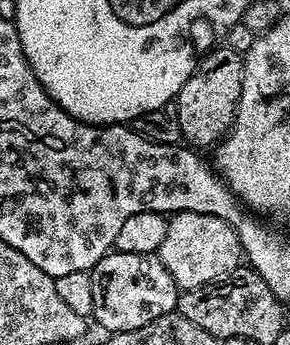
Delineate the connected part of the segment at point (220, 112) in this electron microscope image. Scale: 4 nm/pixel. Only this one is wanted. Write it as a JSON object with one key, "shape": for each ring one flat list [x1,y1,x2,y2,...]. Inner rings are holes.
{"shape":[[214,47,198,60,197,69,191,75,191,79,183,83,175,98,181,135,190,146,213,147,225,140,237,114,244,70,242,54,231,51,228,47]]}

